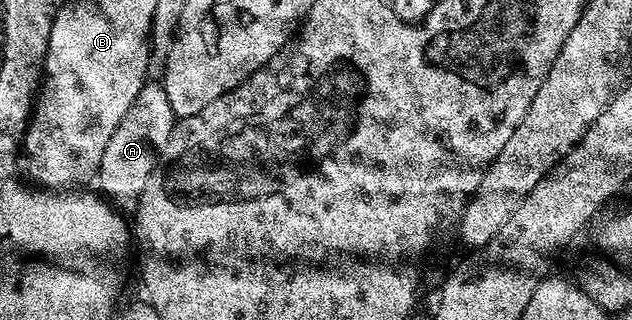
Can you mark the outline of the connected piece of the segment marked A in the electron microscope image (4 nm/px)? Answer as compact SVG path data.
M148 81L143 84L141 93L129 105L129 113L121 117L121 125L109 137L109 145L105 145L105 154L101 157L97 176L98 190L112 204L117 205L123 213L134 212L141 193L148 183L153 169L157 165L160 153L165 149L165 141L169 141L169 133L173 133L177 116L173 113L173 105L169 105L169 97L165 93L162 82Z

